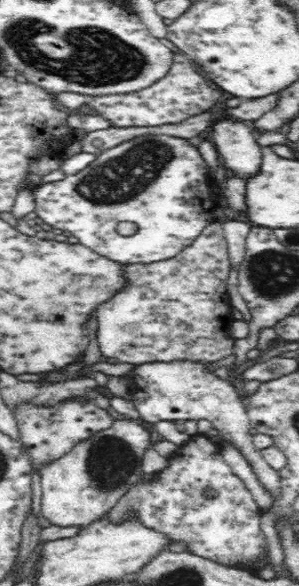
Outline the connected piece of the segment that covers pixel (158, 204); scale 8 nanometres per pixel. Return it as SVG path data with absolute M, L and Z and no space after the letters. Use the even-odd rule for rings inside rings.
M163 133L135 136L95 156L87 167L75 175L65 176L55 183L39 184L31 188L35 199L35 214L54 231L67 231L79 239L84 247L107 257L111 261L126 264L153 264L175 258L187 249L211 223L216 222L213 209L217 201L211 197L209 166L187 139ZM121 221L137 225L131 239L119 239L117 226Z

